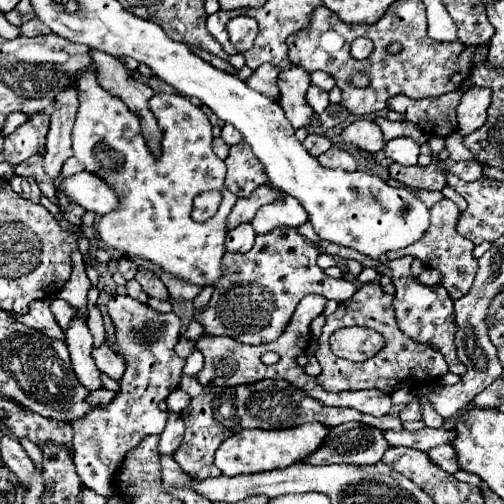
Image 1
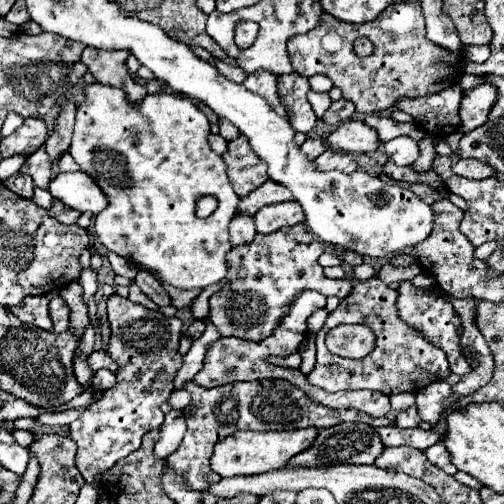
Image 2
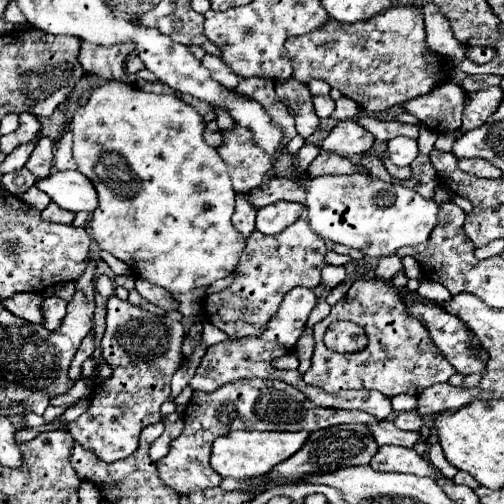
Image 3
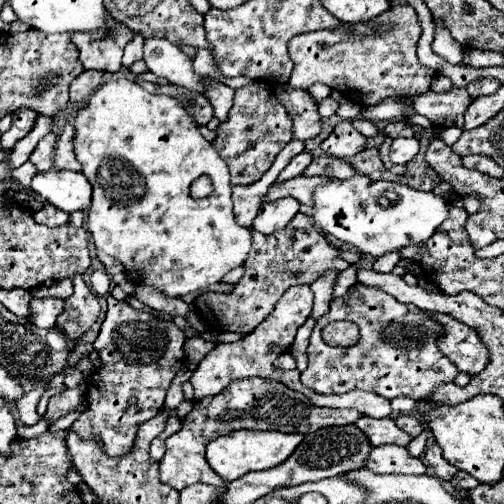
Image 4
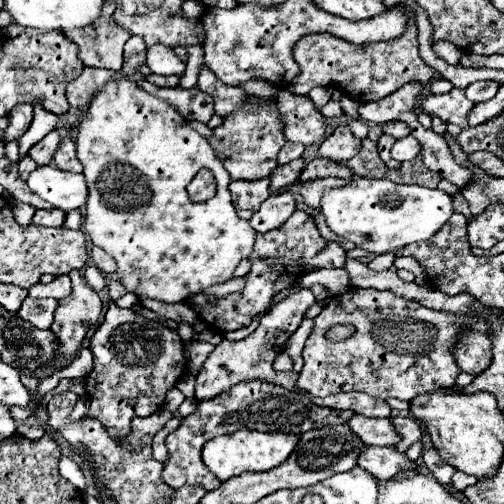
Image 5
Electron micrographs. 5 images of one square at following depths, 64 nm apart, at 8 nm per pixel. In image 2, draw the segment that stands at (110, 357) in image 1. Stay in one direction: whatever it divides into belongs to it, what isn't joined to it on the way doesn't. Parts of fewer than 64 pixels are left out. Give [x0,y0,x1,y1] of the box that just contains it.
[88,350,116,372]

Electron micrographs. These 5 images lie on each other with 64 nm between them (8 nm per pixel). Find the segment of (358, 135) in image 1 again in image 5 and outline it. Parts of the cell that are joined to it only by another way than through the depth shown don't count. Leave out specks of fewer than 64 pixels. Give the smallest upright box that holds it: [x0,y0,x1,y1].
[318,124,360,164]

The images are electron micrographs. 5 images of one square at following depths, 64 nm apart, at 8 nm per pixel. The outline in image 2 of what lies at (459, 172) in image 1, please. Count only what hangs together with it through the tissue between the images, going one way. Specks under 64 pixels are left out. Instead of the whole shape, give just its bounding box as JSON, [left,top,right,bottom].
[452,160,496,180]

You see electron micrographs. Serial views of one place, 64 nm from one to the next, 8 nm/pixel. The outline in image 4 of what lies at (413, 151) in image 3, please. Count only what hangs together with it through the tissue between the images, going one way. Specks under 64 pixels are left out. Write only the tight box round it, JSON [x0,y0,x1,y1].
[390,138,418,164]

